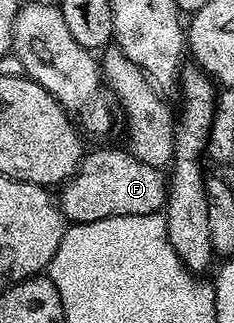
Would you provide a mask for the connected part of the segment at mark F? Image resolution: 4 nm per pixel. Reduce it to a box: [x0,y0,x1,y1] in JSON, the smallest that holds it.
[59,149,167,224]

